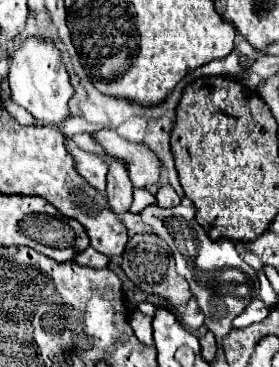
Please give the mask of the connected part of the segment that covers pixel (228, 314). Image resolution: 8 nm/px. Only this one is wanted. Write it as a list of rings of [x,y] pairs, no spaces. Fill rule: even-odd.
[[[152,205],[146,207],[140,215],[144,223],[148,223],[154,233],[160,235],[174,251],[176,269],[190,283],[190,291],[196,297],[200,309],[204,311],[204,327],[212,331],[220,341],[232,329],[232,319],[240,315],[244,307],[248,307],[248,303],[258,297],[260,281],[256,277],[256,271],[248,263],[244,263],[230,239],[210,239],[208,231],[204,231],[204,227],[200,227],[200,223],[196,221],[194,207],[176,205],[172,209],[162,209],[158,205]]]

